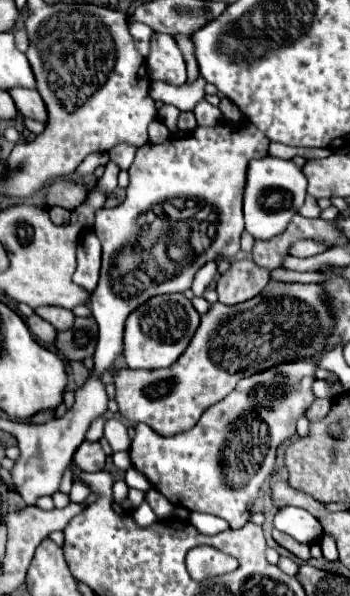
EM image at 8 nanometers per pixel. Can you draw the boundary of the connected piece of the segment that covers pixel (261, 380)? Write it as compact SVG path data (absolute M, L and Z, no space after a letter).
M317 357L297 363L283 363L263 373L241 379L235 391L223 401L209 407L199 423L189 431L163 437L145 423L135 425L135 437L129 449L135 469L139 469L151 481L151 485L173 505L181 505L189 511L217 515L221 519L227 519L231 529L241 529L251 517L251 507L257 499L259 487L273 473L277 445L295 433L295 421L305 415L305 409L315 401L311 393L315 361Z

